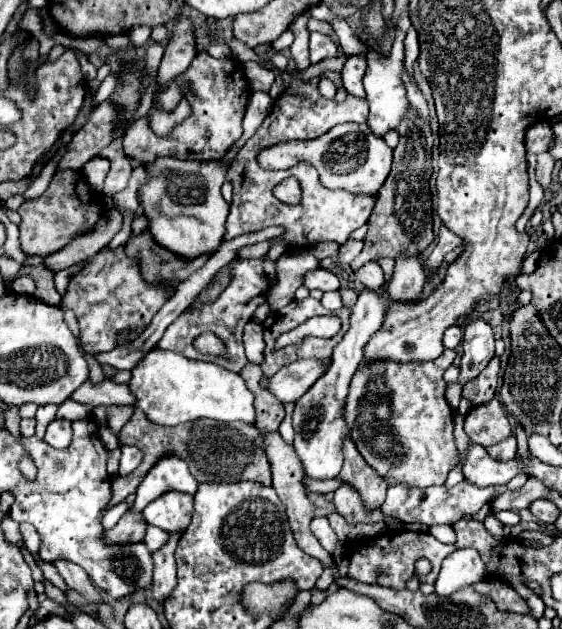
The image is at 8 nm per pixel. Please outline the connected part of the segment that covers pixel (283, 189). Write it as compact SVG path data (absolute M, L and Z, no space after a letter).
M285 178L281 184L275 186L273 194L287 204L297 204L301 200L301 186L297 182L297 178Z

